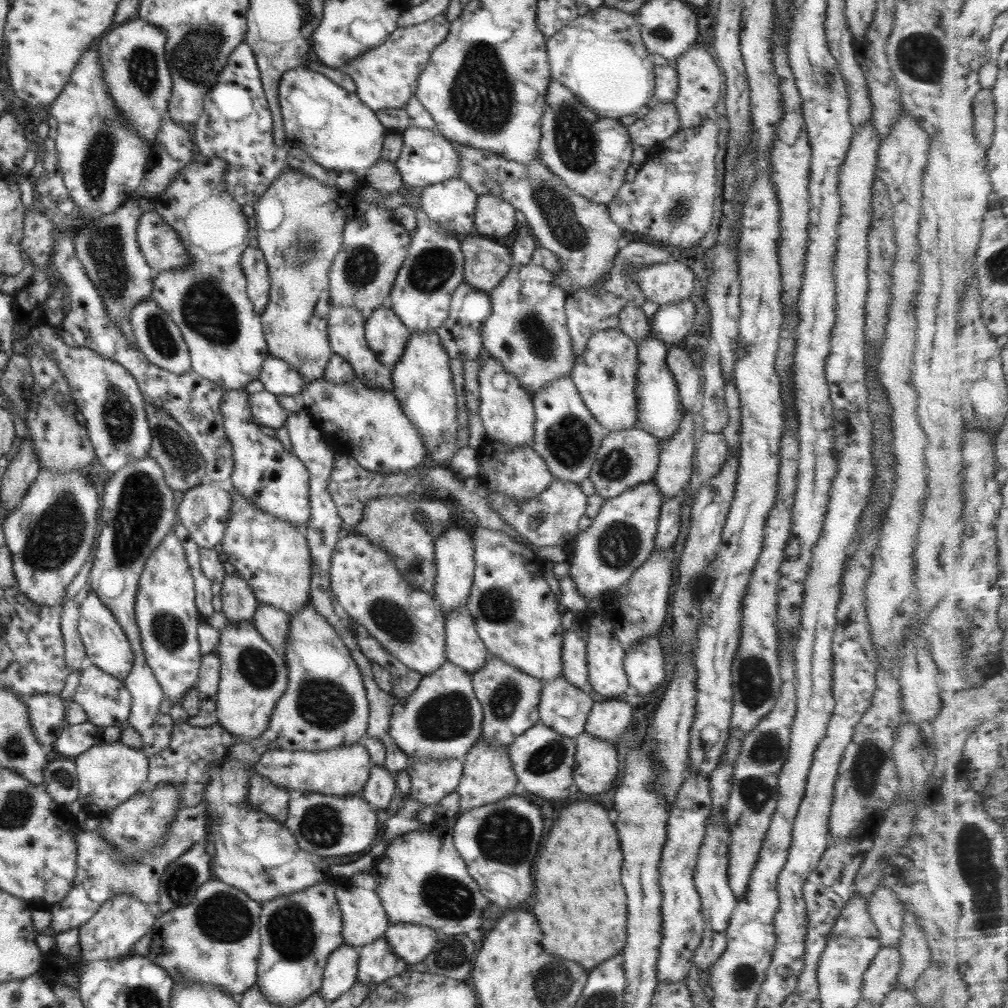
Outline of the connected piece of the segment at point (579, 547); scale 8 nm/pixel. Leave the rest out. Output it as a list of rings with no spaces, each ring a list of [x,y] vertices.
[[[653,481],[643,482],[616,498],[606,499],[592,524],[577,533],[567,551],[569,577],[572,578],[587,604],[610,593],[610,588],[622,588],[637,568],[655,550],[657,522],[664,496]]]

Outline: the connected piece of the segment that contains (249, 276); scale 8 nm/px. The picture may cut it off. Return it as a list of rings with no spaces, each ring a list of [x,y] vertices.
[[[249,245],[242,253],[240,266],[247,280],[247,295],[252,301],[253,310],[261,316],[268,306],[271,288],[269,272],[262,250]]]

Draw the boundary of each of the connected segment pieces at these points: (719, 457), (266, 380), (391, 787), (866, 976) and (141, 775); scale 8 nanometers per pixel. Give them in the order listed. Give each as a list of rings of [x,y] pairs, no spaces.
[[[704,433],[695,448],[696,468],[704,479],[714,476],[726,463],[728,446],[722,433]]]
[[[269,355],[263,362],[258,380],[264,385],[264,389],[278,396],[297,396],[304,391],[306,381],[291,364]]]
[[[373,765],[366,785],[362,791],[357,792],[357,796],[367,801],[374,809],[385,809],[398,794],[396,787],[396,777],[393,773],[385,766]]]
[[[881,947],[879,953],[871,960],[871,965],[868,966],[863,974],[862,999],[880,1006],[887,997],[887,994],[897,986],[897,976],[900,967],[901,956],[897,947]]]
[[[100,740],[73,759],[79,780],[78,801],[90,814],[110,812],[128,798],[142,794],[149,777],[149,757],[141,749],[126,746],[119,740],[112,743]]]

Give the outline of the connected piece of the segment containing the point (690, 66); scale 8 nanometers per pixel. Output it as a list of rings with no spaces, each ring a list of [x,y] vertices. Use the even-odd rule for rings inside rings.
[[[700,40],[695,42],[690,50],[687,50],[675,64],[678,73],[677,97],[673,100],[678,113],[680,129],[692,129],[698,126],[704,119],[714,113],[720,90],[723,88],[724,77],[718,69],[715,57],[712,54],[709,44]]]

